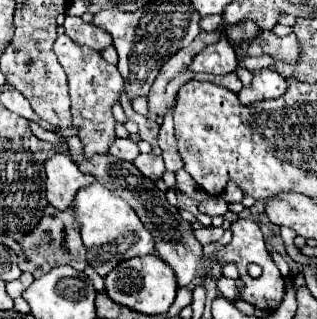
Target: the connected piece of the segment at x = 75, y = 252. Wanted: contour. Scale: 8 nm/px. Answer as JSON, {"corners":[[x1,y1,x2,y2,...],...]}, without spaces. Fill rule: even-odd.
{"corners":[[48,205,44,211,44,219,40,221,40,227,36,227,32,235,20,239,20,245,22,245,22,259,18,259,18,265,22,271,32,273,34,277,42,277,50,269,60,265,70,265,76,271,84,271,84,267,88,265,86,247,80,239,80,225,76,221,76,213,72,207,58,211,56,207]]}

